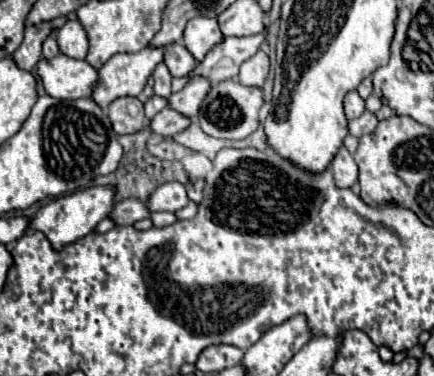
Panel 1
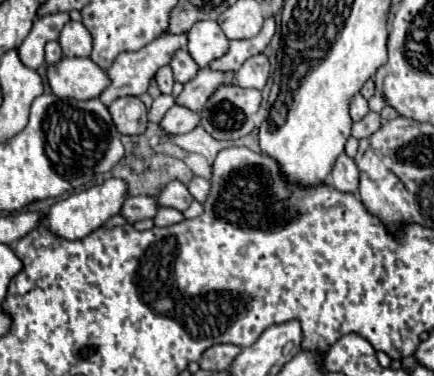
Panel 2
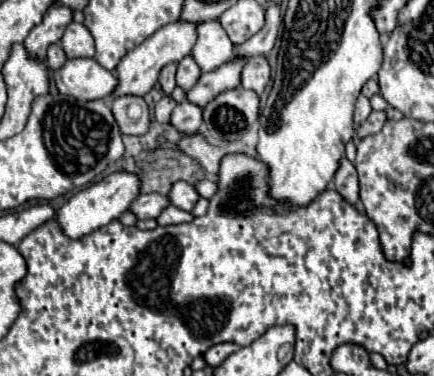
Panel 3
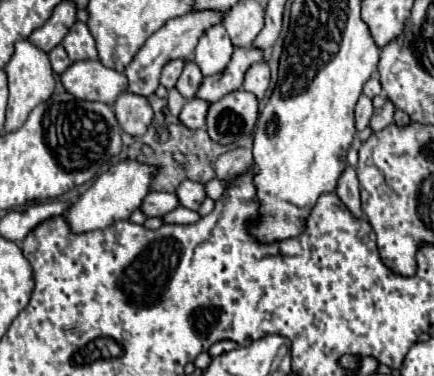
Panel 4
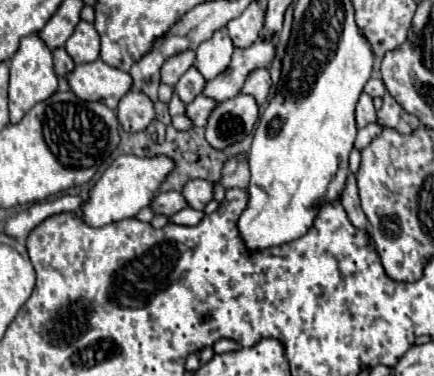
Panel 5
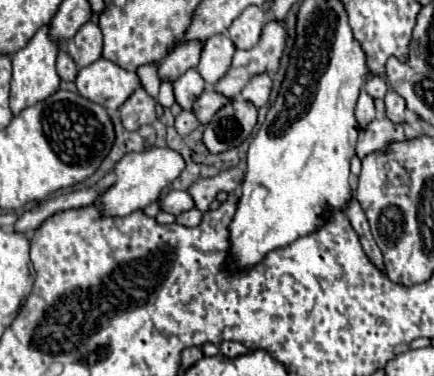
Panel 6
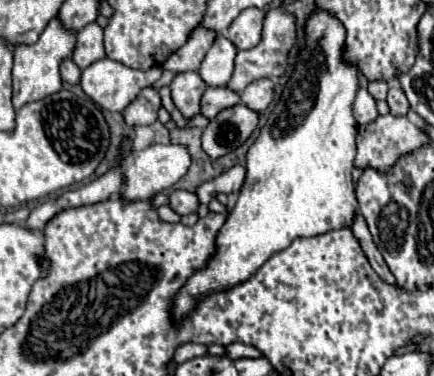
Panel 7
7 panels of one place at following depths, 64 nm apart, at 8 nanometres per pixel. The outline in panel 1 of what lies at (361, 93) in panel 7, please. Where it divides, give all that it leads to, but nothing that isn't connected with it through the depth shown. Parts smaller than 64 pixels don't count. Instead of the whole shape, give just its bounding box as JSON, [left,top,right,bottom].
[344,92,366,120]

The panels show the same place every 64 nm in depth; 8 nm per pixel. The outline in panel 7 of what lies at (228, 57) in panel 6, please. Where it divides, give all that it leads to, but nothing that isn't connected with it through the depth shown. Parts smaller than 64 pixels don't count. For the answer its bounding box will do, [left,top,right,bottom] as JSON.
[198,36,236,86]

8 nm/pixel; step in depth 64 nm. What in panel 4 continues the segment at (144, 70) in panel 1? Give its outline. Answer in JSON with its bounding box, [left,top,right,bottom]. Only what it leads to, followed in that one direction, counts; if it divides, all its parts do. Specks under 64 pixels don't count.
[124,12,228,96]

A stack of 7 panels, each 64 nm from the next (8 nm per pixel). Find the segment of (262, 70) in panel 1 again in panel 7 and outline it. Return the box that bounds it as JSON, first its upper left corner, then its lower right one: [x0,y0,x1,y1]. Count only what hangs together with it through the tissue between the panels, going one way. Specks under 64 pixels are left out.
[240,78,274,112]

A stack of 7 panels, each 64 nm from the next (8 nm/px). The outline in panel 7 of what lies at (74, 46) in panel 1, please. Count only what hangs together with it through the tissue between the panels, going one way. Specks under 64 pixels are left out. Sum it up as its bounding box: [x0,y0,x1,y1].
[72,22,106,70]

